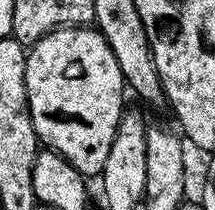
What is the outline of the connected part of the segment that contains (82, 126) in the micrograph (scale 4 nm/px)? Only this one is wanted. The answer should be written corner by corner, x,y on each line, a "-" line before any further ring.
66,26
59,30
51,30
31,43
24,63
28,111
36,129
37,139
47,149
57,150
63,158
70,160
70,164
74,164
74,168
78,168
80,174
99,176
104,171
106,156
110,156
110,144
114,140
120,116
126,109
126,83
122,76
122,68
118,68
118,60
114,60
110,44
106,44
100,31
95,28

